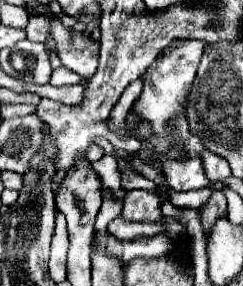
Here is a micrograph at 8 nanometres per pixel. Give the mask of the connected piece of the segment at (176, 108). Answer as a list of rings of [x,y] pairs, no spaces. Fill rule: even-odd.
[[[176,39],[176,43],[164,50],[142,75],[144,89],[132,107],[132,113],[146,121],[152,129],[152,135],[136,137],[142,143],[152,143],[152,153],[156,155],[156,159],[160,159],[162,171],[174,191],[190,191],[210,185],[202,163],[202,153],[206,151],[206,147],[204,143],[200,143],[200,137],[192,135],[188,119],[184,119],[184,95],[188,95],[188,87],[192,87],[194,83],[200,57],[202,41]]]

